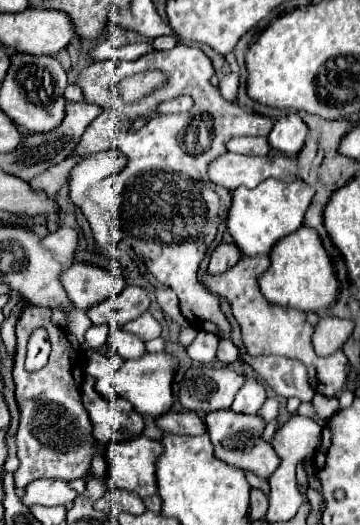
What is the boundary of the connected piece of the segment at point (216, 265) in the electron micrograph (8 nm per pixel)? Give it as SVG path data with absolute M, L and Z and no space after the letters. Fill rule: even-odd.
M220 244L212 256L210 256L210 264L208 264L208 274L222 274L226 270L230 270L238 260L240 260L240 250L234 244Z

